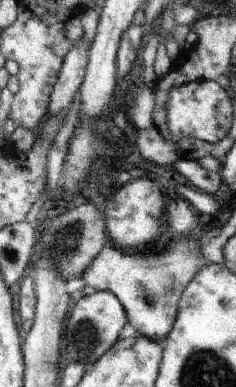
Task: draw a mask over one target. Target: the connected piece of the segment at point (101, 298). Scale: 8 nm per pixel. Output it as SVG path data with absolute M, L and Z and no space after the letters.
M109 291L84 296L73 306L62 334L62 358L66 362L81 363L88 367L99 360L119 340L120 331L128 323L126 312L118 298Z

